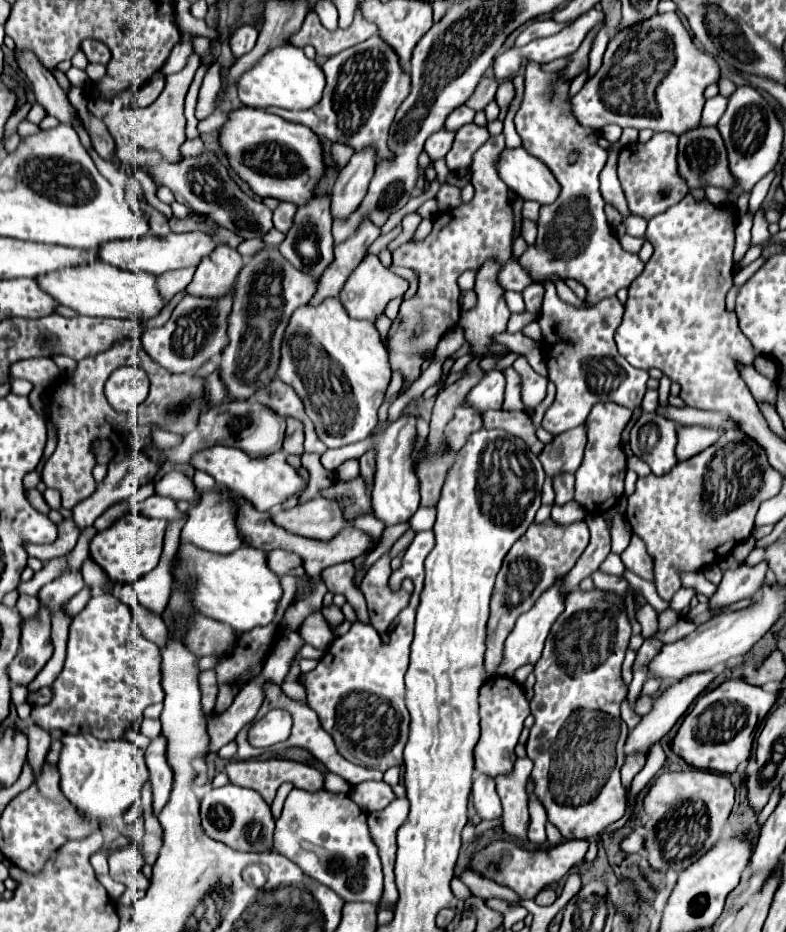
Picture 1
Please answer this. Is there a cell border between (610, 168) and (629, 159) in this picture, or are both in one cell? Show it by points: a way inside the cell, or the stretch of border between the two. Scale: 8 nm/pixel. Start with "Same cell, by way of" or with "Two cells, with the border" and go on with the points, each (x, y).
Two cells, with the border (620, 149), (621, 153), (618, 159), (618, 179), (620, 180), (622, 191), (624, 191), (624, 197), (626, 197), (628, 209), (630, 210), (631, 214)

